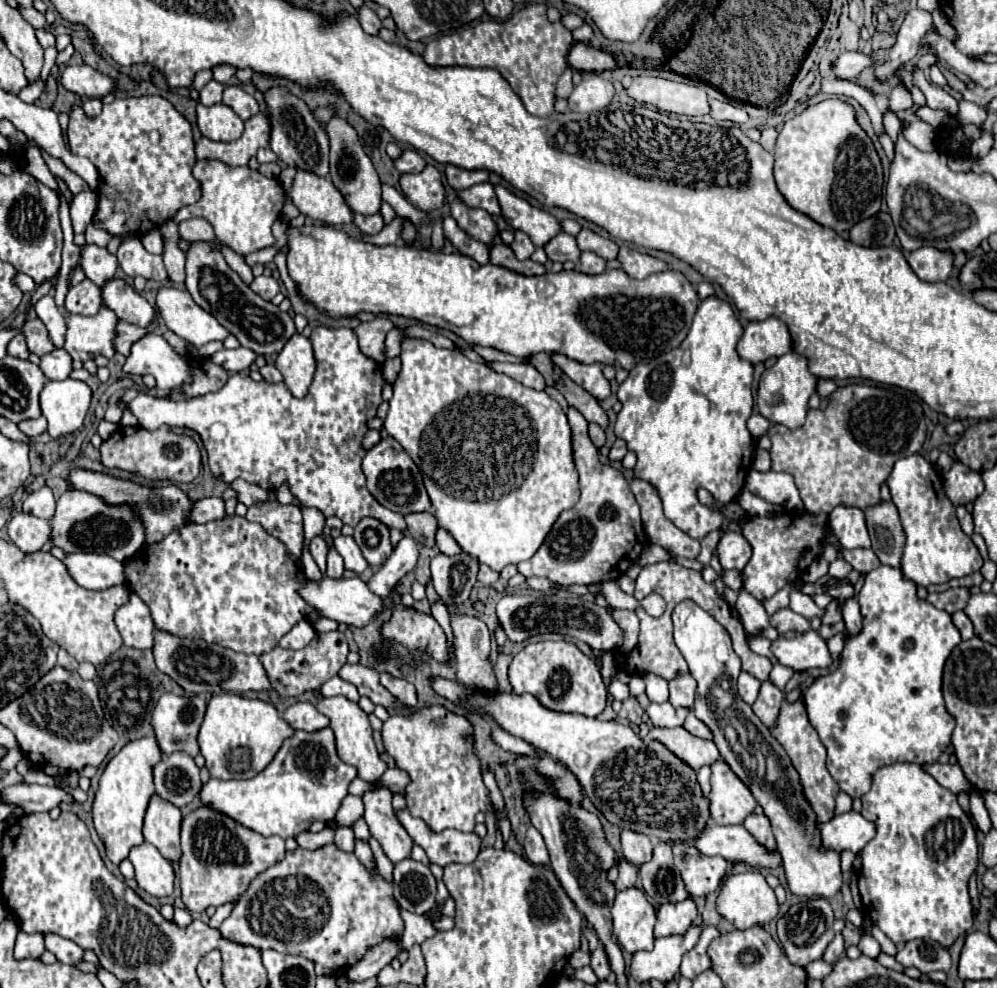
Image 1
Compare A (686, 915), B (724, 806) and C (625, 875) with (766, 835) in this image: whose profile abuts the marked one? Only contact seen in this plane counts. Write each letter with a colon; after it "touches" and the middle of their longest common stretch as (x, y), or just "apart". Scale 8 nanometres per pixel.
A: apart
B: touches (746, 816)
C: apart

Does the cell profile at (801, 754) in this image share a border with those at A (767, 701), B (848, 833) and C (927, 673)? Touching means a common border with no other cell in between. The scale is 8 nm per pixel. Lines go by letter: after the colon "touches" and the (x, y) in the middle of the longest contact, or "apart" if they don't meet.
A: touches (777, 713)
B: touches (826, 820)
C: touches (822, 745)

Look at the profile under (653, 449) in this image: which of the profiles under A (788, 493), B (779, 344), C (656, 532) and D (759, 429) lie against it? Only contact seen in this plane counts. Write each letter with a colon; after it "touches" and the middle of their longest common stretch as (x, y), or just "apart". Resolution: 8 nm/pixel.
A: touches (745, 477)
B: touches (738, 352)
C: touches (664, 512)
D: touches (748, 428)

